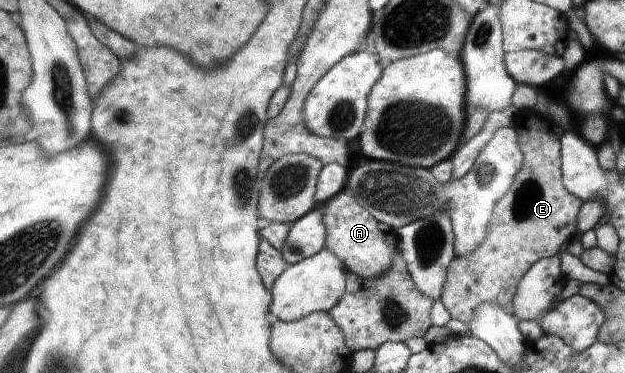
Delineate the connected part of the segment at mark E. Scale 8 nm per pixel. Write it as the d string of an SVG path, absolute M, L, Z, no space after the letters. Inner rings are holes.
M518 109L513 118L512 128L516 131L520 150L524 157L523 166L515 181L508 189L508 193L496 203L491 223L488 225L487 235L484 242L471 255L459 258L456 256L449 264L443 293L440 300L445 309L449 311L453 319L470 324L476 317L476 311L481 304L499 304L513 313L513 298L519 289L520 279L541 258L550 258L561 251L563 243L567 243L577 231L577 213L581 207L581 198L571 195L563 187L561 181L561 165L559 165L559 139L555 139L547 125L537 117L530 109Z

